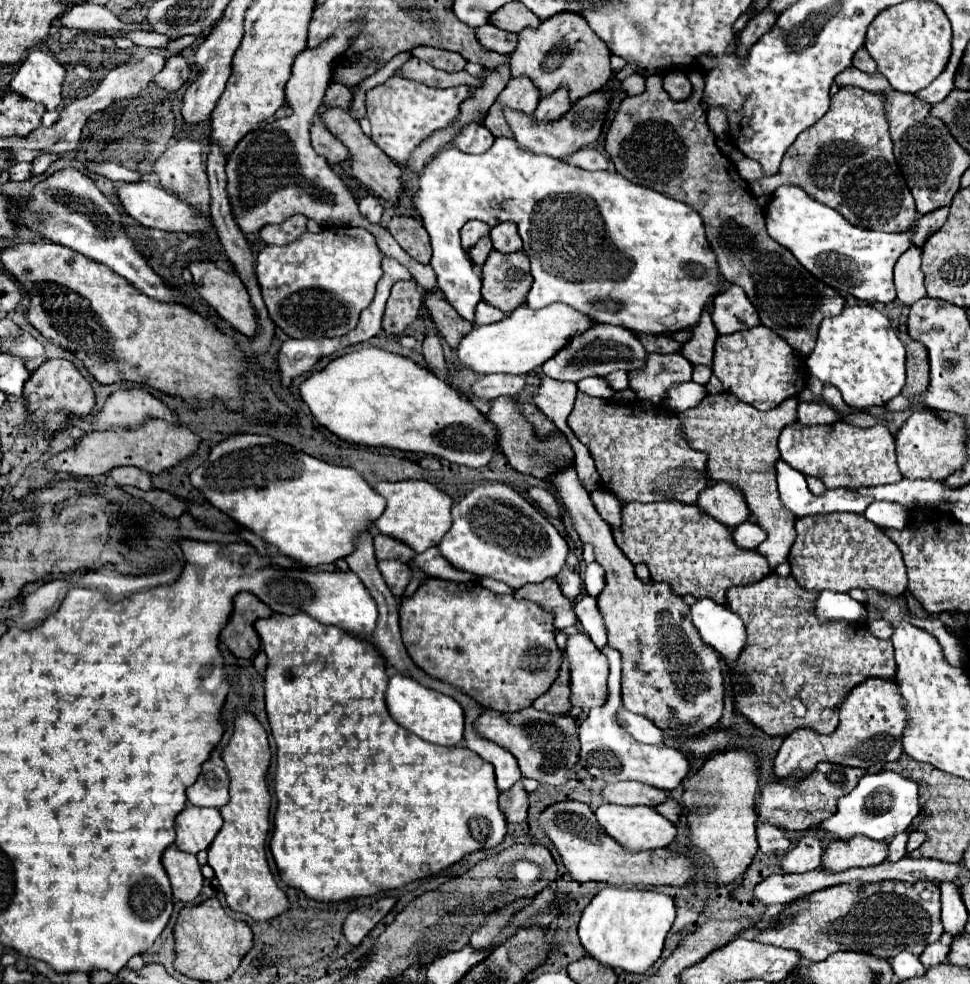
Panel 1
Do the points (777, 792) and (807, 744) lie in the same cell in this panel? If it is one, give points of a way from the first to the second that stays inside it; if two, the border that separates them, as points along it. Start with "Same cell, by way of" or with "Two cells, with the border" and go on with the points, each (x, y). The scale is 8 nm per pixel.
Two cells, with the border (776, 780), (786, 782), (791, 788), (796, 788), (799, 782), (804, 777), (807, 777), (807, 774), (810, 774), (821, 762), (865, 770)

